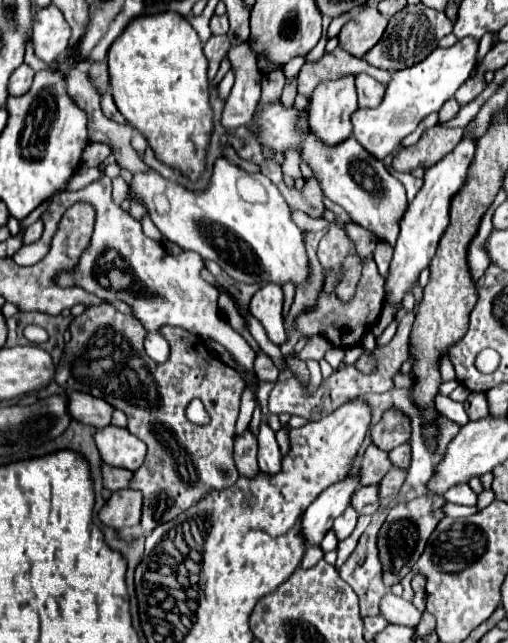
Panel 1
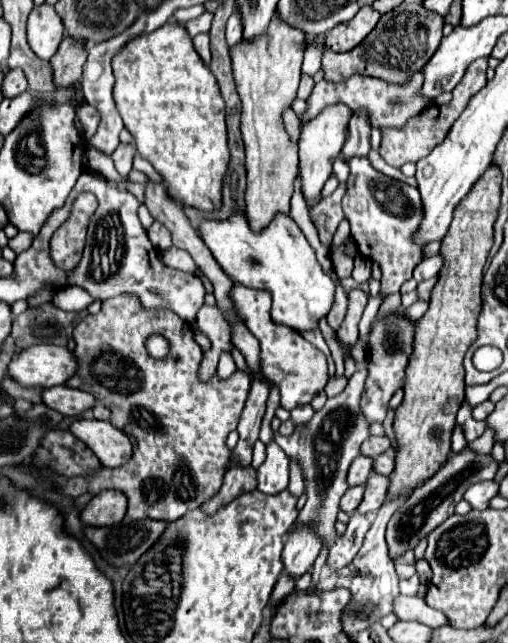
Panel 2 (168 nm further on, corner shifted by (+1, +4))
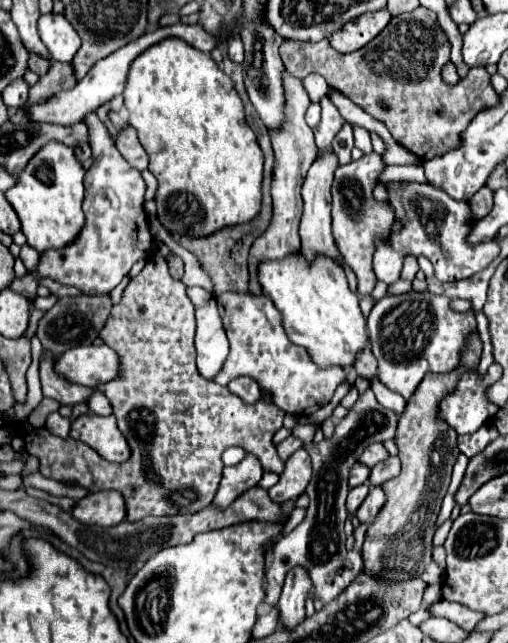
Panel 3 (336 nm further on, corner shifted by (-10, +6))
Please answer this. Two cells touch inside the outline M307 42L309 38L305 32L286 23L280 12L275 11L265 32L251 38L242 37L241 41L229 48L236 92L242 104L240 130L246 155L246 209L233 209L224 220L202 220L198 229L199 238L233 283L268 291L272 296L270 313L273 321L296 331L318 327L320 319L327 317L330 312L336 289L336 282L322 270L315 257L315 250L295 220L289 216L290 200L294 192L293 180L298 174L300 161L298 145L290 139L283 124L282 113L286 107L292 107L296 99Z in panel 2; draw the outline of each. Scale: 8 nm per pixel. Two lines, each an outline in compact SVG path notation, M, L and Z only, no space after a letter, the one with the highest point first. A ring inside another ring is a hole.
M275 11L265 32L251 38L242 37L241 41L229 48L236 92L242 104L240 130L246 155L245 211L250 225L256 230L268 224L277 213L290 212L290 200L294 192L293 180L298 174L300 161L298 145L290 139L283 124L282 113L286 107L292 107L292 102L296 99L307 42L309 42L309 38L305 32L286 23L281 18L280 12Z
M233 209L230 215L224 220L211 219L202 220L198 229L198 236L211 251L214 261L221 266L233 283L243 285L248 288L264 289L272 296L270 305L271 317L277 324L284 324L285 327L296 331L307 331L318 327L321 318L327 317L333 304L335 293L335 281L331 276L322 270L322 266L317 262L315 250L311 248L307 238L297 223L289 213L279 212L263 228L253 229L250 225L246 211Z

